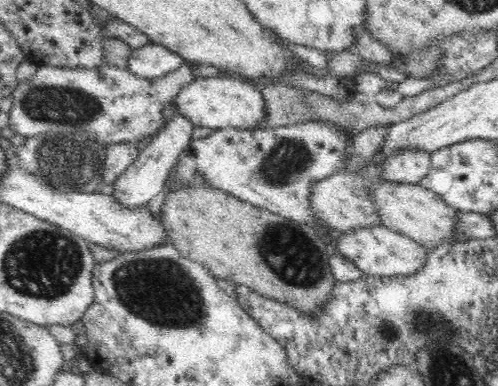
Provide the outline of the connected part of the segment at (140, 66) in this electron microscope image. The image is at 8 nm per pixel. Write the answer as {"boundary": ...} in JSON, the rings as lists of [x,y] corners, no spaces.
{"boundary":[[[150,41],[143,47],[132,49],[127,69],[139,78],[151,80],[176,71],[183,63],[180,55]]]}

